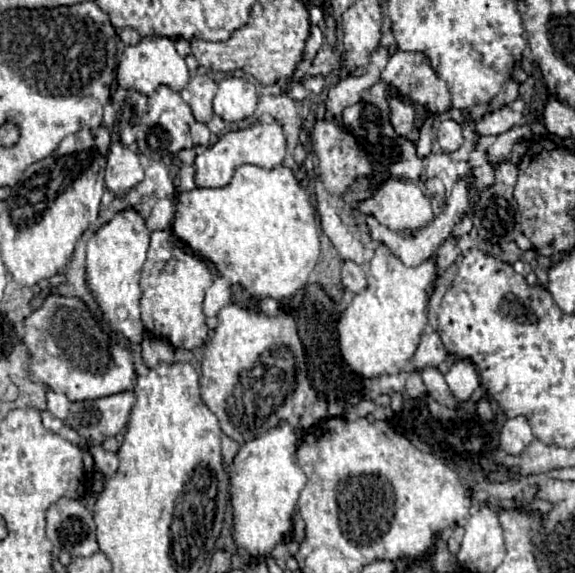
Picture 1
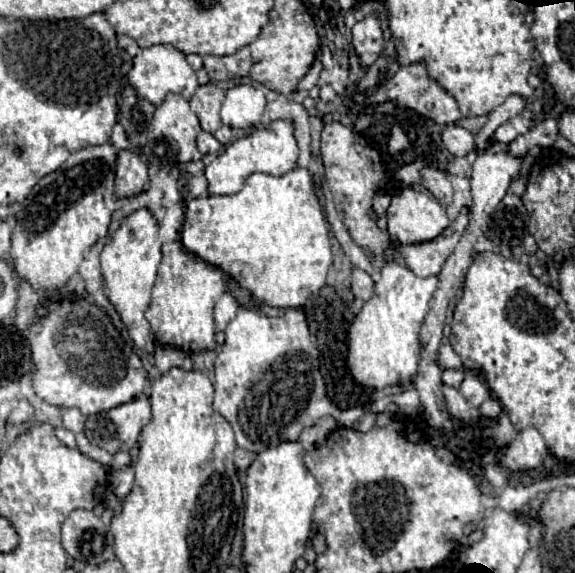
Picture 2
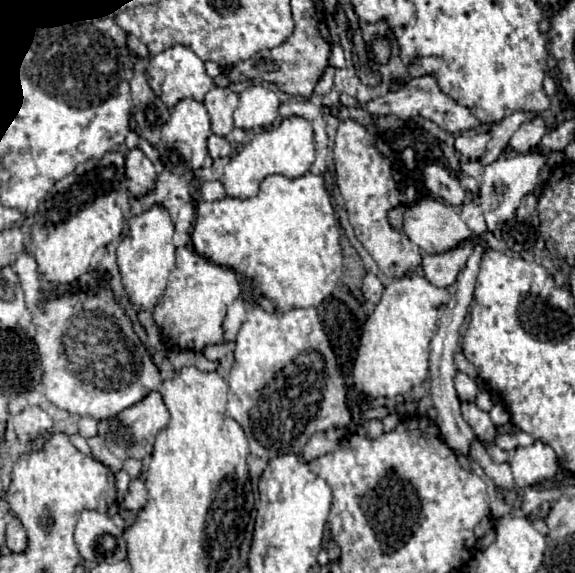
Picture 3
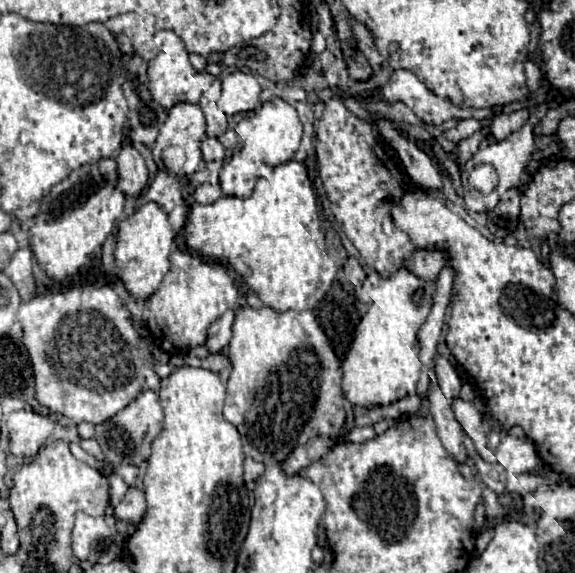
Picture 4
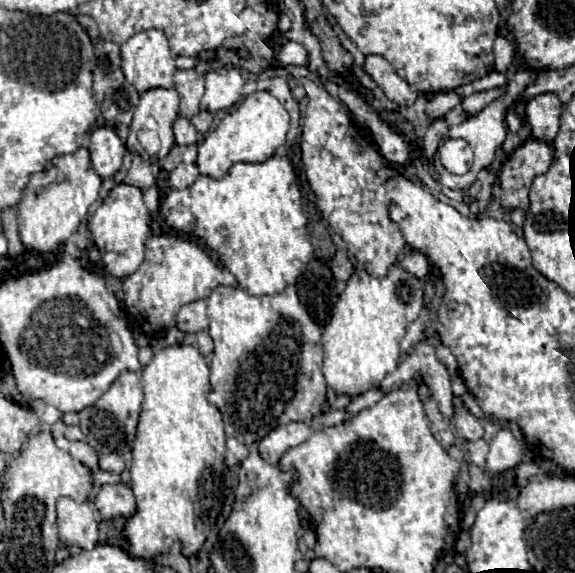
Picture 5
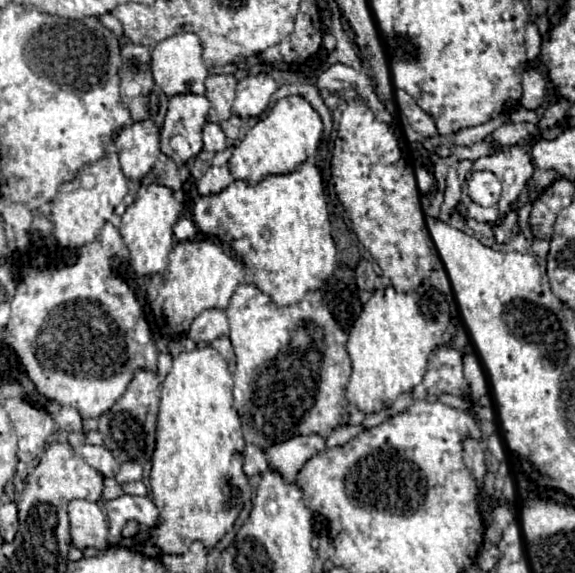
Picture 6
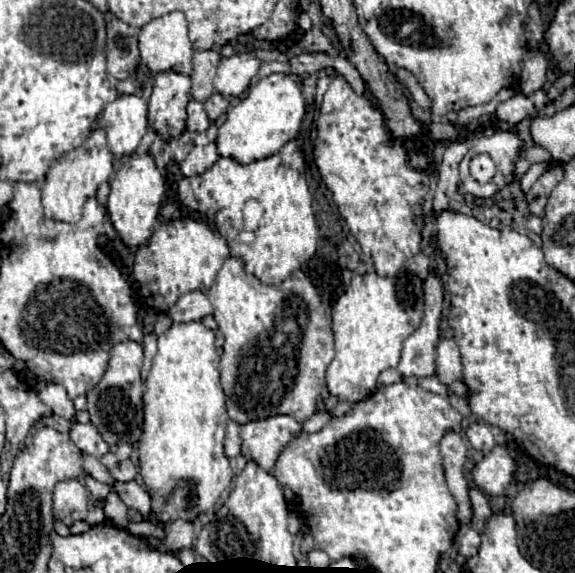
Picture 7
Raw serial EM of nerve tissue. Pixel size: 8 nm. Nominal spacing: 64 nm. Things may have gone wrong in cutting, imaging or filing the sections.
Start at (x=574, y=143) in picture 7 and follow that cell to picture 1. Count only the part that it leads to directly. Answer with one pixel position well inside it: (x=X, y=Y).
(x=562, y=120)

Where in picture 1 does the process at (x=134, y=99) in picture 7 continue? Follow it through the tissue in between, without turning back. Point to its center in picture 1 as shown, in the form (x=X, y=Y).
(x=123, y=171)

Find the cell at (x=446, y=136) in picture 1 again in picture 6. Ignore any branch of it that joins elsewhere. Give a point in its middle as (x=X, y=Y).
(x=468, y=136)

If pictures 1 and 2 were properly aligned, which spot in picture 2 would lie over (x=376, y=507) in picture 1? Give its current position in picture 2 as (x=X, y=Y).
(x=390, y=515)

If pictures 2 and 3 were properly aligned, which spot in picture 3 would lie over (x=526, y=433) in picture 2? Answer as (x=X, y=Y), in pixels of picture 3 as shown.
(x=538, y=438)

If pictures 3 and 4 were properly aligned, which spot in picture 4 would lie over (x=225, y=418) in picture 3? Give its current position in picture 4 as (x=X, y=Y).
(x=219, y=421)

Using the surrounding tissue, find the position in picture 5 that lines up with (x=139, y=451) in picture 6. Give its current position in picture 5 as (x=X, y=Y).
(x=123, y=445)

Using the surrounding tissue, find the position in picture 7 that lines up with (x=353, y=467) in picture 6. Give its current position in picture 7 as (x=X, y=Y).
(x=332, y=449)

